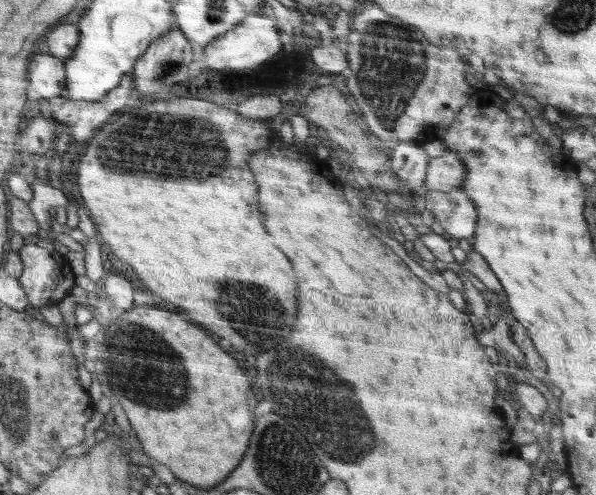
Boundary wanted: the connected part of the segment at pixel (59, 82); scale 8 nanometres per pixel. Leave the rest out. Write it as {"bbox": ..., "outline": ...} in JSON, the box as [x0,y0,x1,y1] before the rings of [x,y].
{"bbox":[29,54,65,98],"outline":[[[41,54],[29,62],[29,92],[37,98],[55,98],[62,96],[65,84],[65,62],[55,56]]]}

